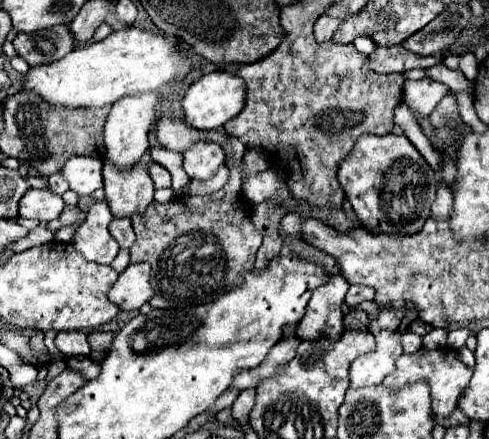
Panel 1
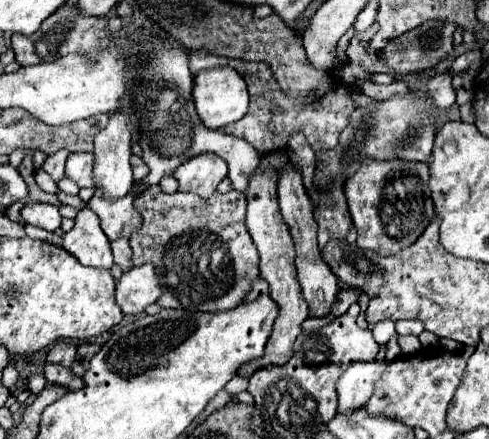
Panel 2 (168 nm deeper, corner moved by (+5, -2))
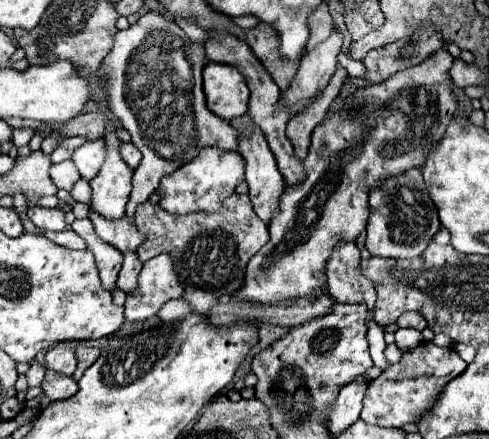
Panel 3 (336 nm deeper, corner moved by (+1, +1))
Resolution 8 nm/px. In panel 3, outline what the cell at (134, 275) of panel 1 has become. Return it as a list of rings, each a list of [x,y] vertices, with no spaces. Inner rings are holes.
[[[162,253],[148,259],[140,271],[138,287],[126,295],[124,317],[128,321],[144,321],[158,313],[158,309],[182,295],[182,285],[172,269],[172,257]]]

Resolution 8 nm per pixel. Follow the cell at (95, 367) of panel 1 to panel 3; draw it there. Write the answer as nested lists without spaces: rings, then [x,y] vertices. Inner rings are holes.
[[[48,369],[46,377],[42,381],[42,389],[50,401],[60,401],[60,399],[68,399],[68,397],[76,395],[78,383],[68,375],[62,375],[62,373]]]

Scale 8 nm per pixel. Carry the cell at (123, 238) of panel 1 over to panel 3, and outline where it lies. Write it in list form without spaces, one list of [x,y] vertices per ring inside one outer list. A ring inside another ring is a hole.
[[[134,251],[126,253],[124,255],[124,265],[122,265],[122,271],[118,275],[118,287],[122,291],[132,291],[136,287],[136,279],[140,275],[140,269],[142,269],[142,261],[138,259],[138,255]]]

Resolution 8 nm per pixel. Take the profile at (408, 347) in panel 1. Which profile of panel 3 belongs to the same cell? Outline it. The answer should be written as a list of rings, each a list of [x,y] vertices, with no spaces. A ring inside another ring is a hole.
[[[398,329],[396,331],[396,345],[402,351],[410,351],[422,343],[422,333],[416,329]]]

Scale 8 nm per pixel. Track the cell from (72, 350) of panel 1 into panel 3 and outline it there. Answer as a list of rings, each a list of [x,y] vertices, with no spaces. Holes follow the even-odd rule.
[[[56,345],[46,353],[46,367],[64,375],[72,375],[76,369],[76,355],[72,349]]]

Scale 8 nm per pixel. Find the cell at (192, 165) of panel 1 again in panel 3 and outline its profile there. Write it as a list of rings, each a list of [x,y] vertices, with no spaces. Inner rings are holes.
[[[206,147],[190,163],[164,177],[160,183],[160,205],[174,215],[192,211],[214,213],[222,207],[222,201],[234,193],[234,187],[244,179],[244,159],[236,151],[224,151],[218,147]]]

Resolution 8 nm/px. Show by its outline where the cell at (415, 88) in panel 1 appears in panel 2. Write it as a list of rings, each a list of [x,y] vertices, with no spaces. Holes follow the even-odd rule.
[[[444,72],[428,82],[428,92],[438,108],[450,108],[456,102],[456,90],[452,86],[452,74]]]

